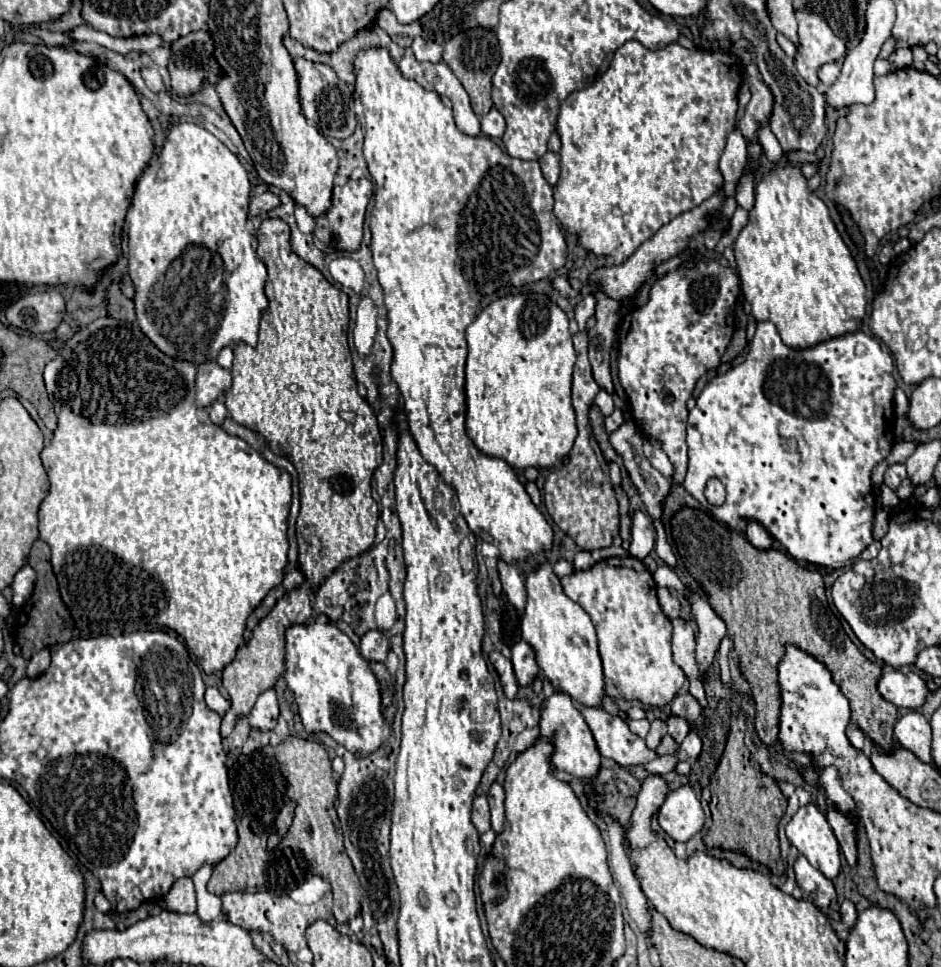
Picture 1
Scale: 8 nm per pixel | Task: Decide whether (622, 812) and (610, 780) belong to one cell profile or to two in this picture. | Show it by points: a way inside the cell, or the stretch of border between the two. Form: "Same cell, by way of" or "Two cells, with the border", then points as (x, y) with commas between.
Same cell, by way of (617, 796)

